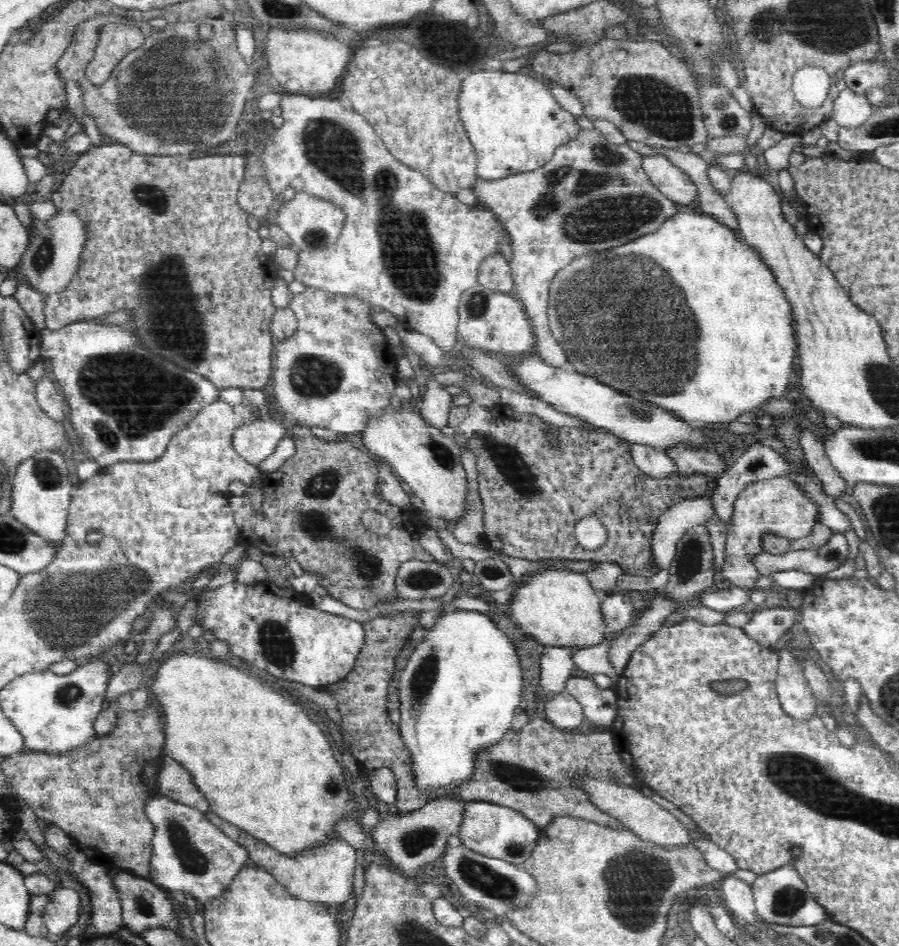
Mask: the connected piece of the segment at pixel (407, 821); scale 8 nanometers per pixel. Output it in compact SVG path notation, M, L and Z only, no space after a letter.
M437 799L427 803L418 810L406 812L406 814L392 814L388 818L382 818L370 830L370 836L374 838L374 842L378 842L377 846L384 850L392 870L396 870L396 872L402 873L402 875L410 876L410 879L414 880L412 874L416 873L426 862L432 862L432 860L440 858L448 846L448 838L459 835L464 806L463 802L458 802L456 799Z

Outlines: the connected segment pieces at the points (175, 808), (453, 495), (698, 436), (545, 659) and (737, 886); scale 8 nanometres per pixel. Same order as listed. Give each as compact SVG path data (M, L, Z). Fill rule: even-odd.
M156 795L148 802L146 813L148 820L151 820L156 828L156 840L152 840L151 876L148 881L154 881L157 886L178 890L196 898L198 902L208 903L208 900L219 899L235 879L236 874L245 866L244 862L248 862L249 856L245 848L216 829L201 810Z
M409 403L387 408L383 418L372 419L368 432L362 432L365 449L386 461L423 502L423 525L430 518L442 517L447 522L459 522L470 514L470 491L473 490L463 467L461 449L453 438L428 425Z
M527 354L526 358L518 359L516 364L510 364L517 381L533 394L538 400L553 406L558 412L572 414L584 422L610 430L617 437L629 443L653 446L658 449L668 447L697 447L705 444L704 433L701 434L700 425L685 424L677 416L658 407L650 407L649 403L641 403L631 396L622 396L620 392L598 382L591 376L581 375L574 370L566 372L561 368L542 362L539 356Z
M550 646L548 652L542 656L542 674L540 674L540 686L545 696L559 693L565 690L565 682L574 670L572 655L576 650Z
M733 873L724 876L720 888L720 895L724 897L729 912L744 918L750 927L757 923L758 916L751 884L737 878Z

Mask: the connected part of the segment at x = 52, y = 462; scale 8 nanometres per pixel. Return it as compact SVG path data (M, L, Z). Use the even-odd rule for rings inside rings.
M42 451L23 460L12 480L11 510L14 518L34 534L41 536L53 550L58 551L67 538L67 522L71 502L72 483L64 455L56 451Z

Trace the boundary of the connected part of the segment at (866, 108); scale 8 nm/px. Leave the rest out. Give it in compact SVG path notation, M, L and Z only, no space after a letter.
M846 88L838 94L833 102L832 118L841 127L857 127L864 124L872 114L872 104L864 95Z

